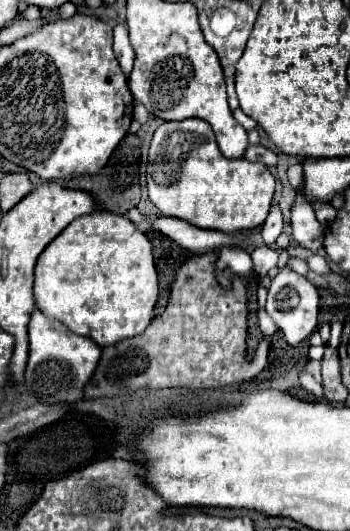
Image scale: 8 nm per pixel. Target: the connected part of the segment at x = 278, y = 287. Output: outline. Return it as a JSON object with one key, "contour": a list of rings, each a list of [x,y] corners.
{"contour":[[[285,266],[285,268],[279,270],[279,274],[273,278],[273,282],[269,286],[265,310],[271,316],[271,320],[275,322],[275,326],[283,332],[287,344],[297,346],[301,340],[311,336],[311,332],[317,326],[319,292],[317,292],[317,288],[306,277],[299,276],[295,270]]]}

